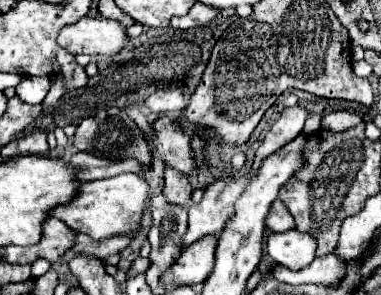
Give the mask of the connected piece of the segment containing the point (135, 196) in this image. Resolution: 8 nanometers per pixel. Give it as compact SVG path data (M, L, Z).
M122 173L122 175L100 179L100 181L80 181L74 199L50 209L50 215L62 219L74 231L88 233L90 237L100 241L104 237L138 231L148 195L150 191L148 191L146 179L138 177L136 173Z

